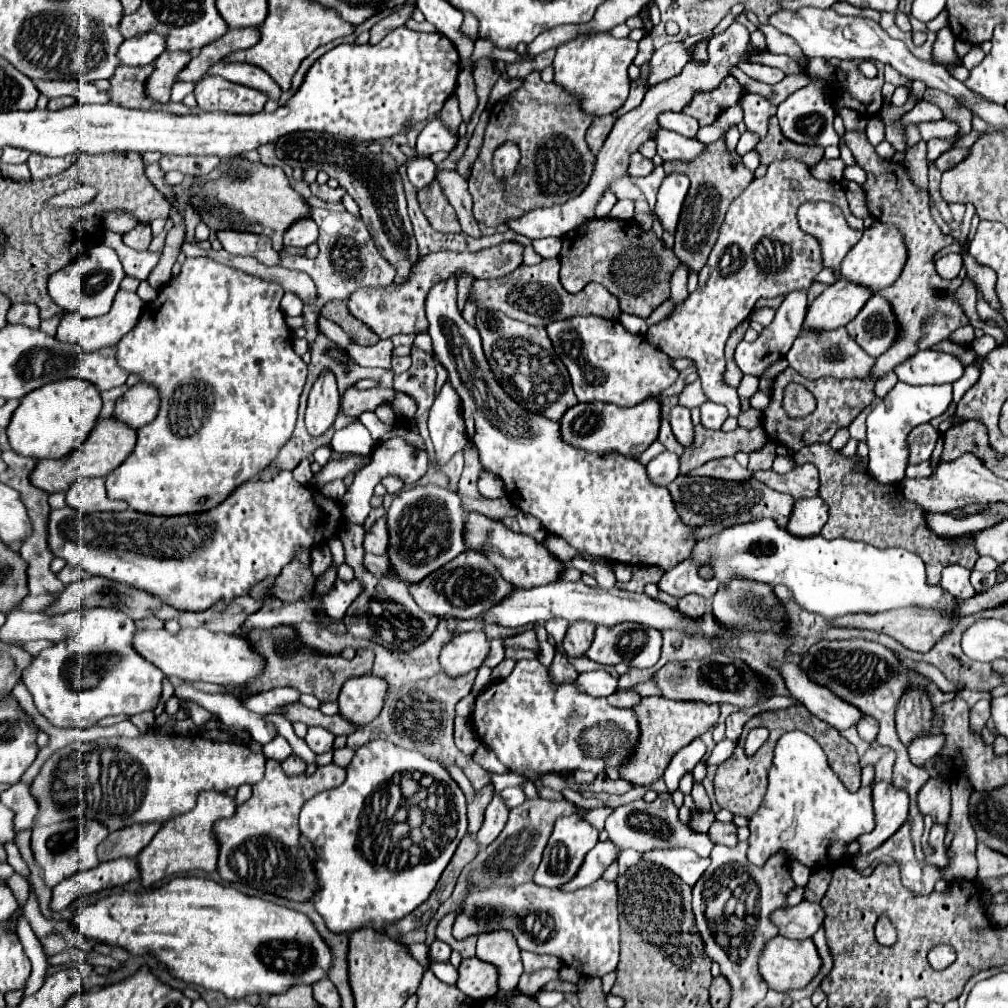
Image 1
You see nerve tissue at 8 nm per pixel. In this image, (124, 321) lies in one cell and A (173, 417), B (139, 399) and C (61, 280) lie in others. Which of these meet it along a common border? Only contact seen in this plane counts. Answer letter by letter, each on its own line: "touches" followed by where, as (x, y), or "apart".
A: touches (133, 326)
B: apart
C: touches (96, 315)

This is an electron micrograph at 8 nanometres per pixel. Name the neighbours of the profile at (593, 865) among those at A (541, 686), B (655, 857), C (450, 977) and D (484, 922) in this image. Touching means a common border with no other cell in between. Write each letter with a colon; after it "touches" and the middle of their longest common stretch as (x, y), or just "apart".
A: apart
B: apart
C: apart
D: touches (580, 887)

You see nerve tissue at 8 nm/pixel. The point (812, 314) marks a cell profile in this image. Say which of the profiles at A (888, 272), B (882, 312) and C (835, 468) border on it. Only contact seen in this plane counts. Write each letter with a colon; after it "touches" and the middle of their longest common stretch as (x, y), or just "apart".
A: touches (856, 284)
B: touches (858, 311)
C: apart

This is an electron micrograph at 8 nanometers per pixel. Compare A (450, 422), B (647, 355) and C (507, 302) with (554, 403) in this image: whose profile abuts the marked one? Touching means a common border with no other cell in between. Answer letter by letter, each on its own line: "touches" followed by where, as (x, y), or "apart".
A: apart
B: touches (563, 363)
C: touches (511, 317)

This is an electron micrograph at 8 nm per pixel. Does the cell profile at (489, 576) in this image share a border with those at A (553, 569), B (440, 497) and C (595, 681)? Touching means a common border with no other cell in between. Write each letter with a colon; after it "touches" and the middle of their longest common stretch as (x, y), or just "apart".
A: touches (492, 564)
B: touches (439, 568)
C: apart

